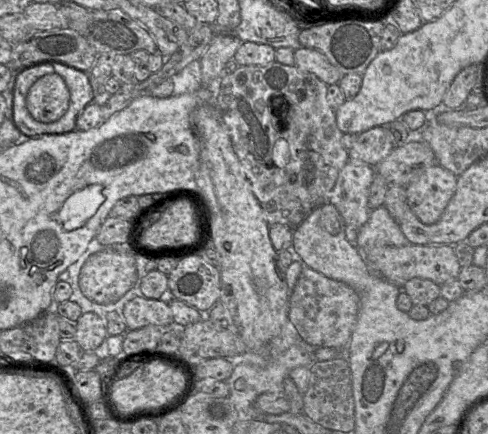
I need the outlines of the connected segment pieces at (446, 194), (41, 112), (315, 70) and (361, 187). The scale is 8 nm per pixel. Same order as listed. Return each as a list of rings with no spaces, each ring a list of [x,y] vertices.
[[[433,165],[405,186],[412,212],[425,224],[436,223],[457,187],[458,176]]]
[[[47,74],[35,81],[26,97],[30,115],[41,122],[54,122],[67,111],[70,92],[58,74]]]
[[[300,47],[294,50],[295,65],[301,70],[305,70],[327,85],[337,84],[343,76],[321,52]]]
[[[349,161],[342,169],[328,203],[341,214],[346,224],[346,237],[355,243],[358,230],[368,221],[369,190],[377,176],[373,166]]]

